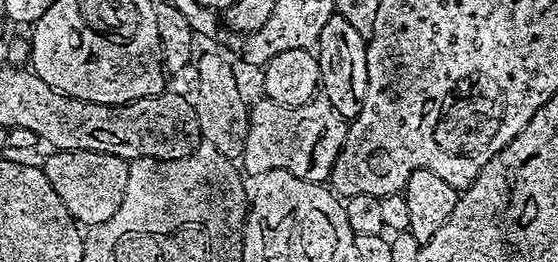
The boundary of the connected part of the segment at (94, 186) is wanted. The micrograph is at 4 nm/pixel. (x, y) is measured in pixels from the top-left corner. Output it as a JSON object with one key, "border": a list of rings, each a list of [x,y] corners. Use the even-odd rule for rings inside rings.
{"border":[[[53,151],[45,159],[45,181],[59,193],[61,206],[67,209],[70,220],[86,228],[99,225],[119,210],[127,193],[130,164],[111,153],[98,151]]]}

